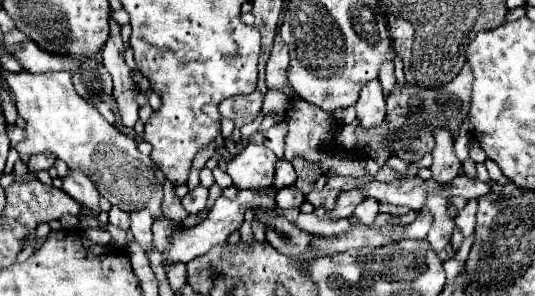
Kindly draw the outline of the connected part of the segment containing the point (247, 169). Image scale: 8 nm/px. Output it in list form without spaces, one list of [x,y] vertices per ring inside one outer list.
[[[249,143],[229,161],[227,173],[237,189],[261,189],[273,185],[277,157],[271,149],[259,143]]]

